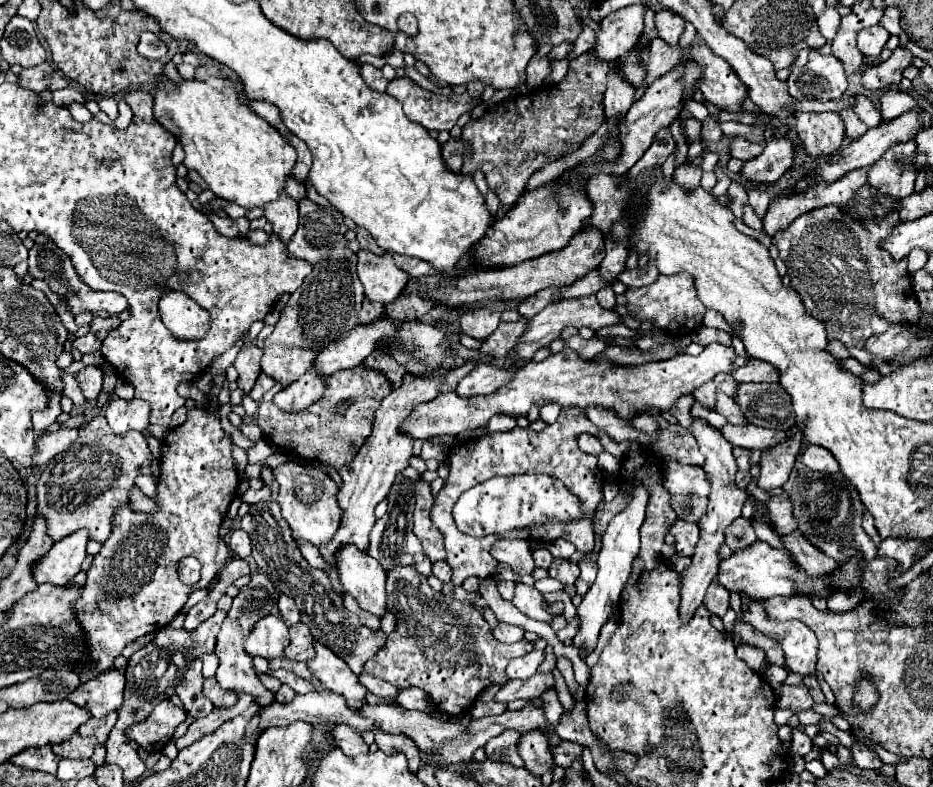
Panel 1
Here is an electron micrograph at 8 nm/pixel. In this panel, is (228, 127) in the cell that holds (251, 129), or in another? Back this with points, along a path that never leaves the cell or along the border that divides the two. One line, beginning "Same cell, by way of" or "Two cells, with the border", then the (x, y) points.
Same cell, by way of (241, 126)

